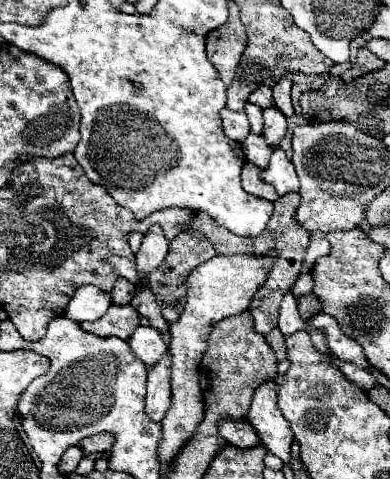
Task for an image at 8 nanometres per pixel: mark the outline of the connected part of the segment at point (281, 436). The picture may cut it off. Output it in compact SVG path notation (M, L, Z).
M267 381L263 383L255 395L247 415L251 427L255 427L261 445L277 455L283 463L289 463L289 447L293 443L293 431L289 421L277 407L277 383Z

